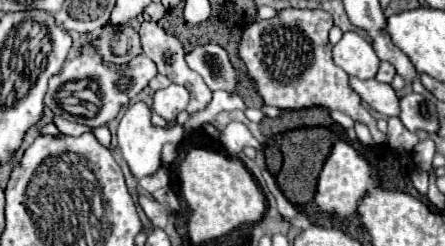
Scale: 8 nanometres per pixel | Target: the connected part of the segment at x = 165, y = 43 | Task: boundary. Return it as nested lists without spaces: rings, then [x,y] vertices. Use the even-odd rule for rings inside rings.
[[[144,21],[138,33],[142,43],[142,53],[148,55],[158,65],[160,75],[166,75],[170,81],[190,91],[190,103],[186,111],[192,115],[204,109],[212,99],[212,91],[202,81],[202,77],[186,65],[180,41],[168,35],[164,29],[160,29],[154,21]]]

